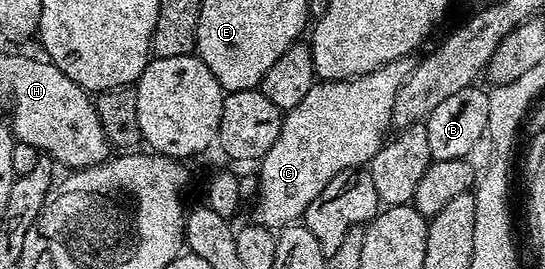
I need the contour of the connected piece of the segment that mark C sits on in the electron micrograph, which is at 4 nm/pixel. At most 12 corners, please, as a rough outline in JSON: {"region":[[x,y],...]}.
{"region":[[416,60],[316,81],[261,160],[258,222],[294,224],[370,164]]}

